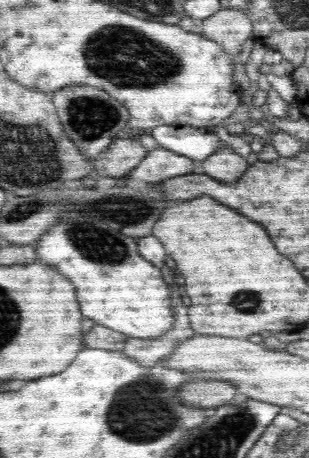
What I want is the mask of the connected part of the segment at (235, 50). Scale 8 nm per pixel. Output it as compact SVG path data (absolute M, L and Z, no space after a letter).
M223 8L198 23L202 29L201 35L218 43L232 63L240 56L244 42L253 38L251 20L243 12L232 8Z

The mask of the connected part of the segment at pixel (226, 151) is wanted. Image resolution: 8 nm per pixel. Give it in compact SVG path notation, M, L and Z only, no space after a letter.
M228 146L202 160L202 172L224 184L237 182L248 166L245 158Z

